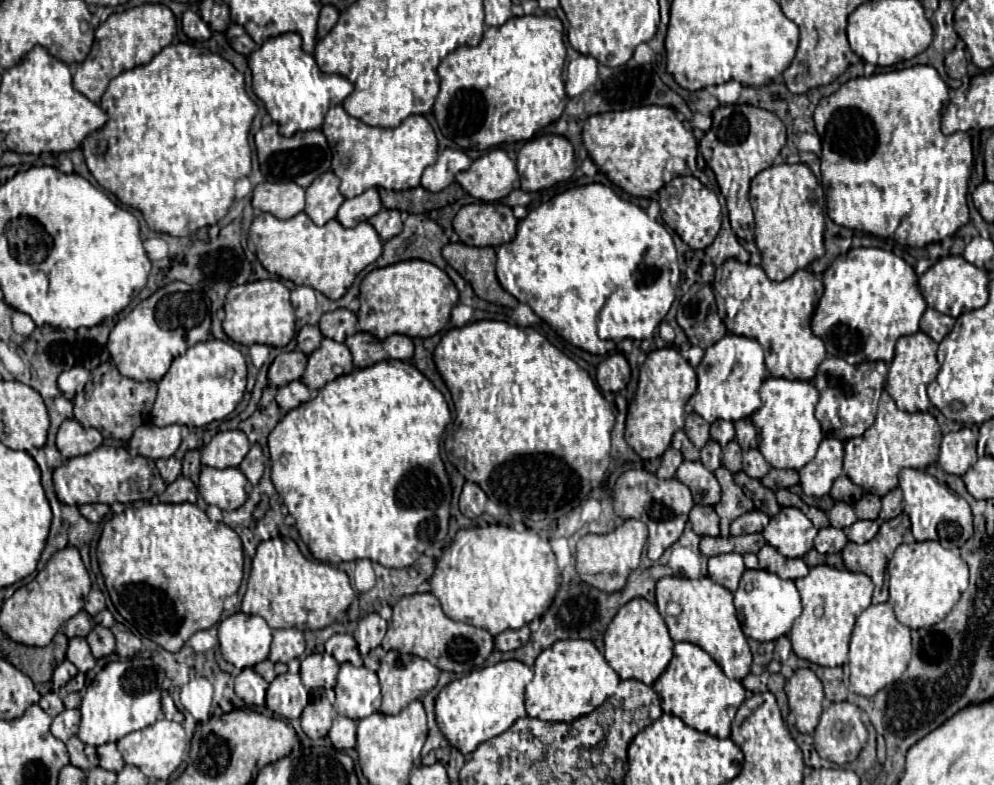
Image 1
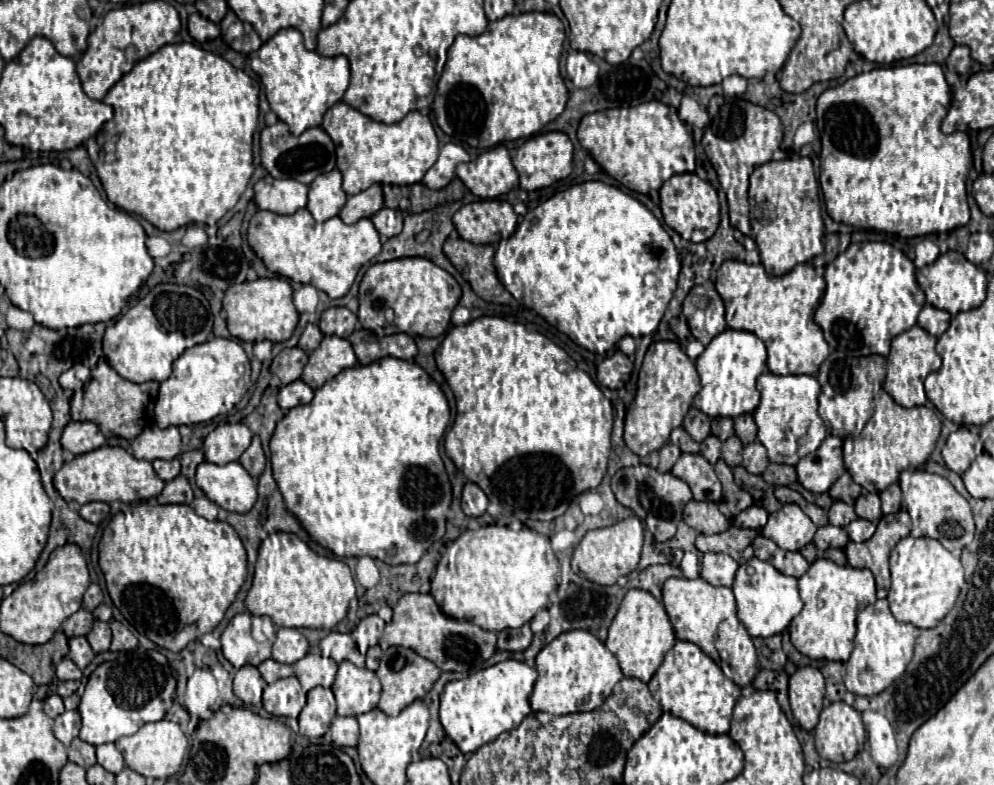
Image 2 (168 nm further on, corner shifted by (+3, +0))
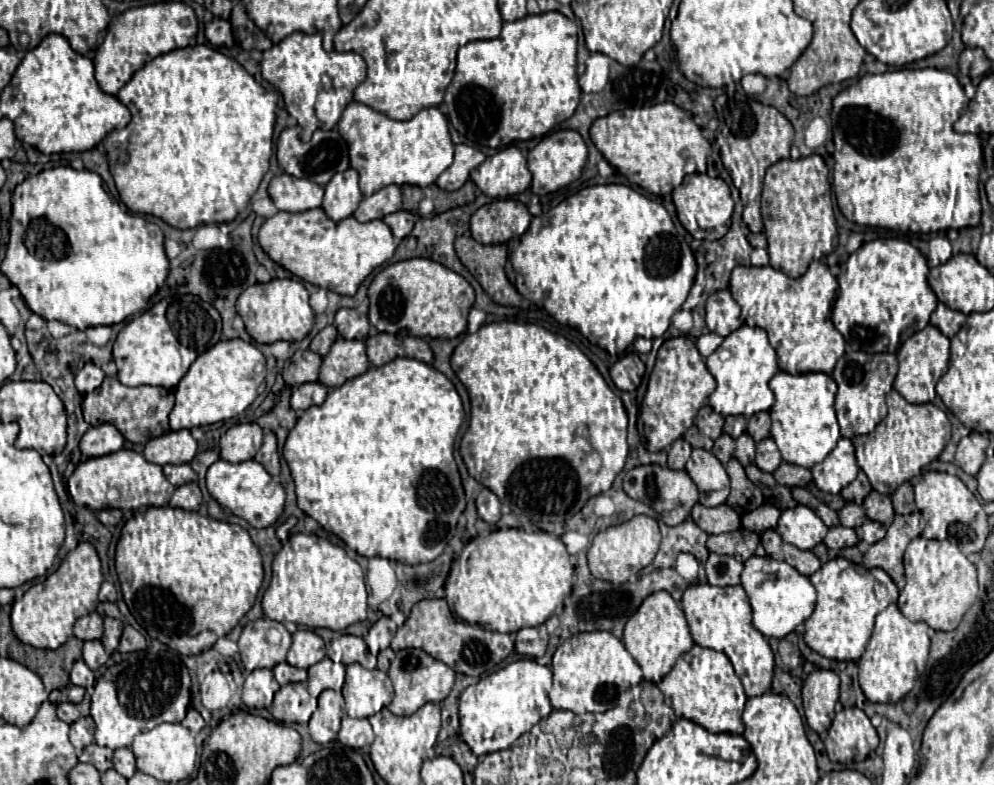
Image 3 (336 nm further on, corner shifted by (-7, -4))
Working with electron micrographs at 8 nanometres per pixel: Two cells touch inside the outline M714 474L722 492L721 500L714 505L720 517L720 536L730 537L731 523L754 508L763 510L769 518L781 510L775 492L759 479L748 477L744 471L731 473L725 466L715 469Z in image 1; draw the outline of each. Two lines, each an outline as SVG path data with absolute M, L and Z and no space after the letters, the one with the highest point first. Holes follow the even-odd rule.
M720 466L714 471L715 477L721 487L721 500L714 505L715 512L720 517L720 536L730 537L730 526L735 519L754 510L754 503L747 497L741 487L734 480L734 473L725 466Z
M739 471L734 474L734 480L737 486L743 489L747 497L751 498L754 508L763 510L763 513L769 518L774 517L781 510L781 506L776 501L775 492L765 487L759 479L748 477L744 471Z

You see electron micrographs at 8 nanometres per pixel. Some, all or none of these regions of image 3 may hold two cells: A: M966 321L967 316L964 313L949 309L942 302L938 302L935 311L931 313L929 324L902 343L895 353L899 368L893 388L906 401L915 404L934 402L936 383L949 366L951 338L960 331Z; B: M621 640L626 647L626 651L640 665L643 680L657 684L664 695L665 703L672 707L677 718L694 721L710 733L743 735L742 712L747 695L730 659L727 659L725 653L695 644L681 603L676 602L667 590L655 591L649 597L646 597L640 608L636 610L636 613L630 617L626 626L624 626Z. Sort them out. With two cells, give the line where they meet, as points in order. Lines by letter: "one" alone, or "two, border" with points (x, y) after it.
A: two, border (929, 324), (937, 326), (950, 338)
B: two, border (695, 644), (684, 652), (675, 661), (671, 669), (656, 683)

